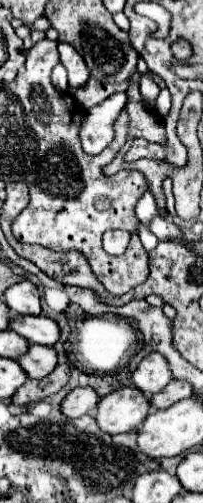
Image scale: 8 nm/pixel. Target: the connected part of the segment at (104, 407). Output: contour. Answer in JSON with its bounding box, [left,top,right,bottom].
[95,387,149,435]

